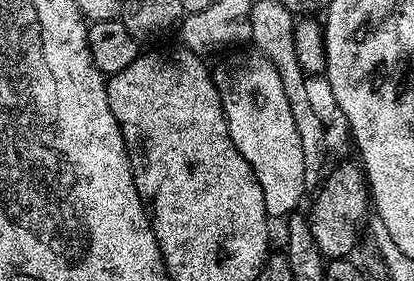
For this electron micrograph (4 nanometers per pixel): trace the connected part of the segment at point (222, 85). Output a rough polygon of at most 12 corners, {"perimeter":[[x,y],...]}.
{"perimeter":[[256,49],[212,68],[274,219],[307,194],[287,93]]}

